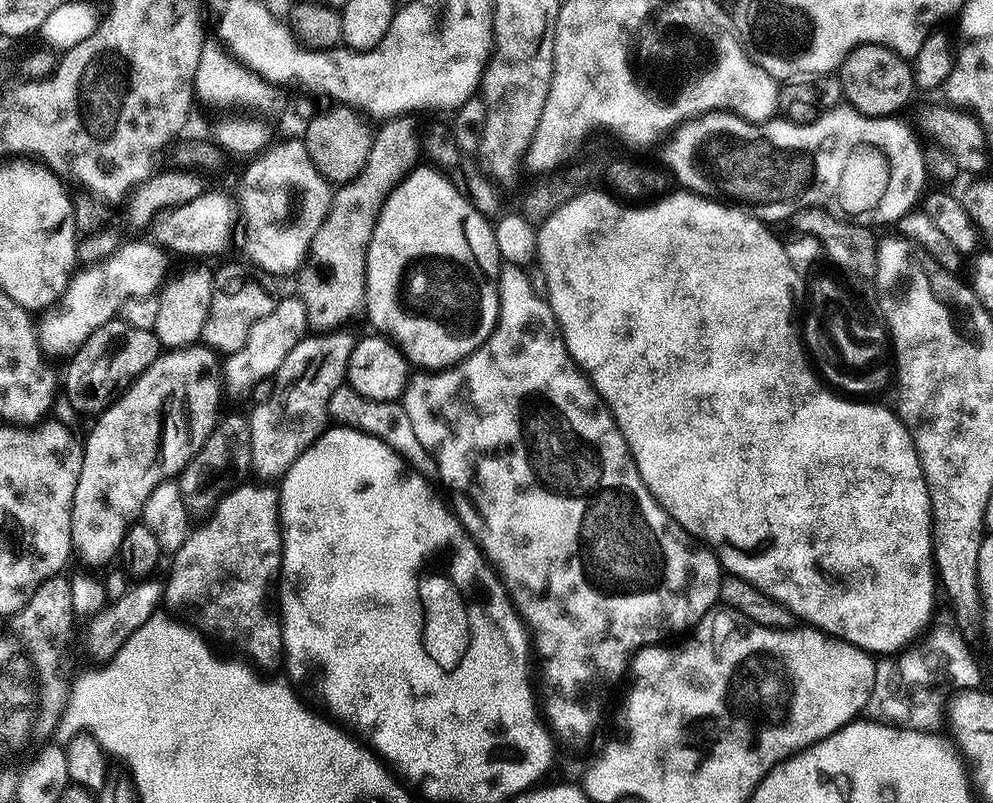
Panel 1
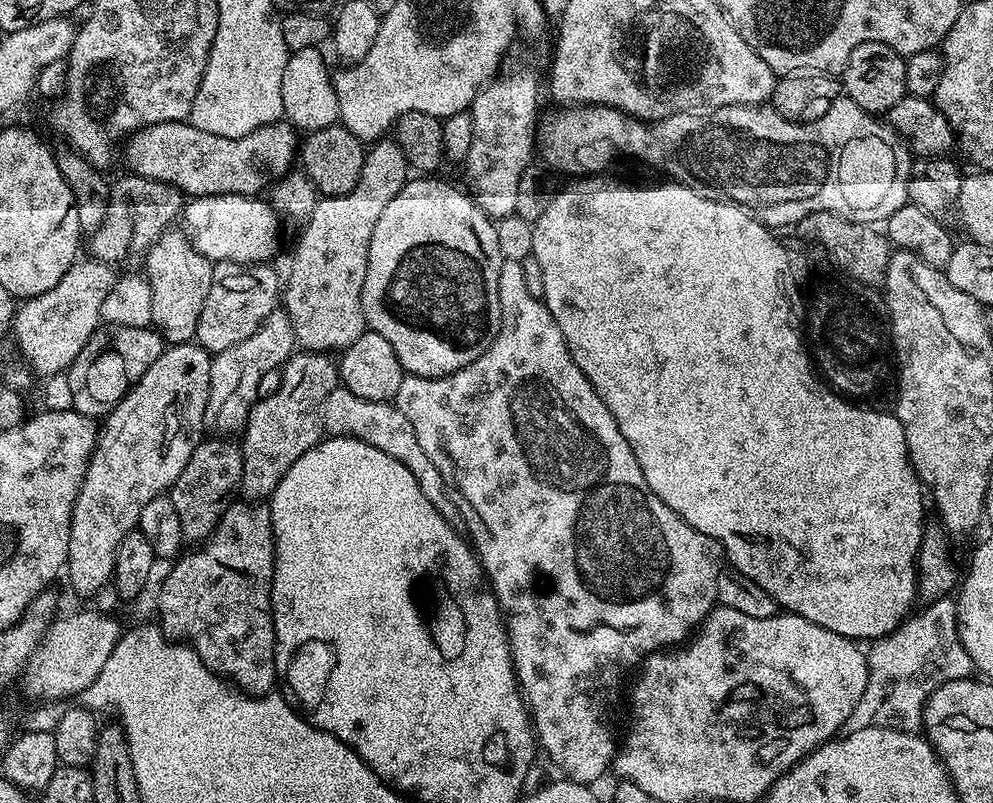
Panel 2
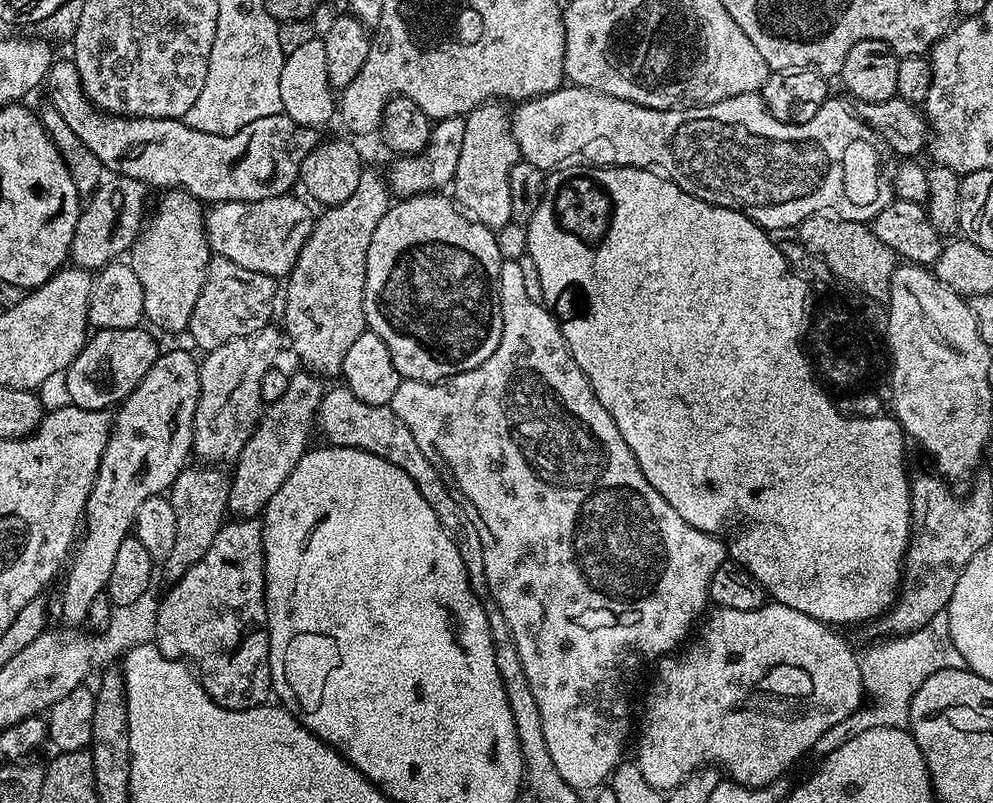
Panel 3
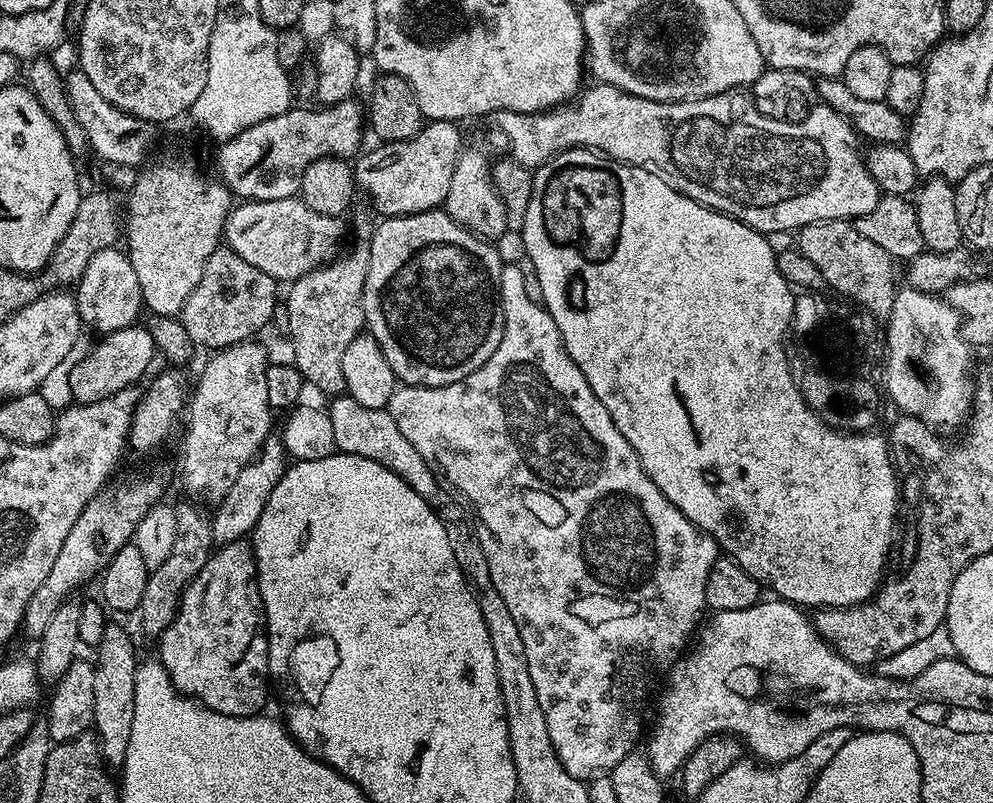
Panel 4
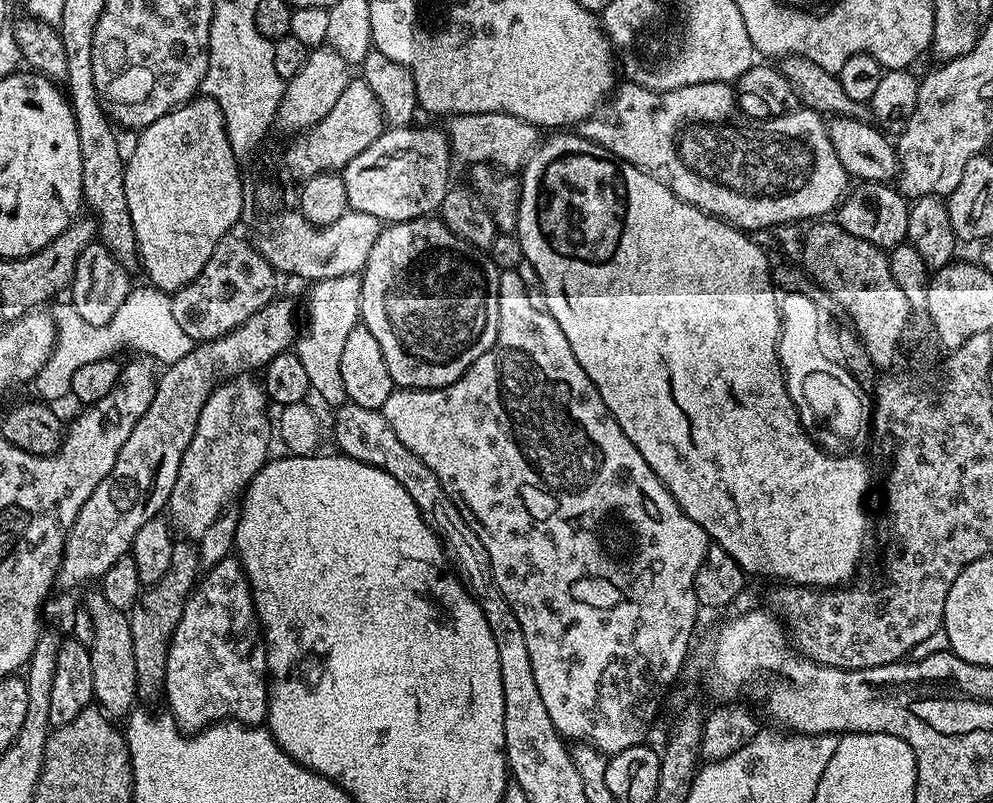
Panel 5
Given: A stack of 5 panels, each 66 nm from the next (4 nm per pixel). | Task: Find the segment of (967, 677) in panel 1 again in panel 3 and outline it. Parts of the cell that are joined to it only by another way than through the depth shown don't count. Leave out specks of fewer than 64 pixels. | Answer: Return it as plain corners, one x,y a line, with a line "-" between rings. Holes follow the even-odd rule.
947,611
937,614
932,621
918,630
905,636
893,636
881,639
881,644
872,644
858,656
861,685
873,696
873,700
851,712
838,726
830,726
822,738
816,740
814,749
817,757
830,755
838,746
846,746
850,738
858,738
858,734
866,734
866,730
875,728
908,728
910,706
914,694
930,678
930,674
938,674
943,668
965,667
962,654
958,654
958,646
950,638

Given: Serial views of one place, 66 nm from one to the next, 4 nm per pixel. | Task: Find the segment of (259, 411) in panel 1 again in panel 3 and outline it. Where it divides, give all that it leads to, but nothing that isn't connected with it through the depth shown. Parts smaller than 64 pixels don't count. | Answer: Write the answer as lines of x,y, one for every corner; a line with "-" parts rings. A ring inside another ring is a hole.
308,370
299,371
289,377
284,395
261,411
260,421
256,423
246,446
242,446
242,454
234,461
233,468
236,469
230,472
232,485
228,495
228,510
233,517
259,517
270,498
282,490
282,482
290,478
294,466
298,466
304,453
309,451
308,439
318,420
324,385
316,374

